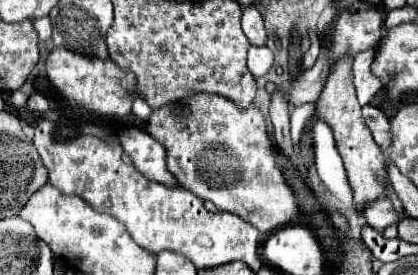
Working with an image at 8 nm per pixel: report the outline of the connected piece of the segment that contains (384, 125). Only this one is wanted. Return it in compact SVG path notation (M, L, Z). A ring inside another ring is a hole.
M365 105L363 107L363 119L367 123L367 127L371 129L373 133L373 139L377 141L377 145L387 151L389 149L389 141L393 137L389 137L389 121L385 117L383 111L379 111L377 107L371 107L371 105Z

